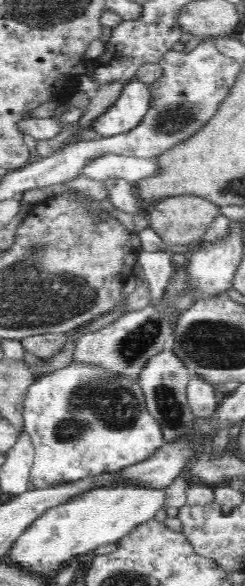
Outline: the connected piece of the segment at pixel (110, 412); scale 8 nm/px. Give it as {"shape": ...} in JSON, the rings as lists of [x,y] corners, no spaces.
{"shape":[[[77,360],[62,369],[42,374],[33,385],[29,385],[23,417],[24,431],[31,436],[35,448],[30,481],[37,489],[119,471],[151,457],[165,443],[161,424],[149,413],[138,379]]]}

